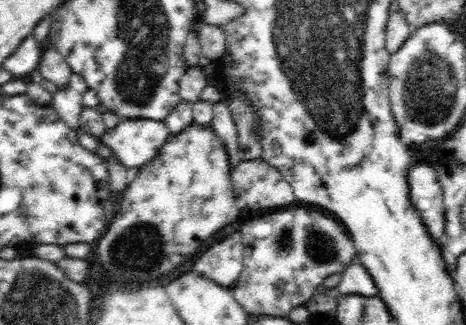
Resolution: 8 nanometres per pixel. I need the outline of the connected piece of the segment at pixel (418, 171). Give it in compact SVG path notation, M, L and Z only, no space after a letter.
M417 162L409 170L409 197L413 206L423 216L431 236L443 249L444 239L444 203L442 185L435 171L435 164L431 162Z

